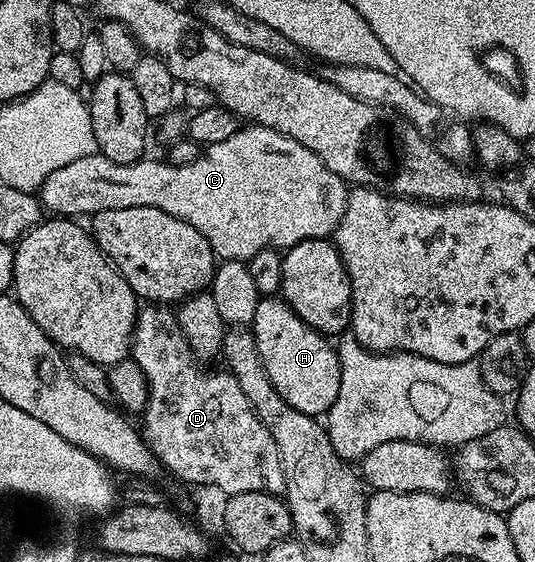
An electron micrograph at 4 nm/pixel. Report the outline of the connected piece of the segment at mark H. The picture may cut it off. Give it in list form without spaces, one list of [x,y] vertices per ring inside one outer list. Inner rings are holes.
[[[278,296],[259,297],[252,333],[264,372],[268,372],[268,380],[272,380],[272,388],[276,388],[276,392],[280,392],[280,396],[300,412],[315,416],[329,412],[340,392],[337,349],[331,343],[329,346],[326,343],[329,341],[318,331],[304,324],[304,320],[300,320],[290,305]]]

